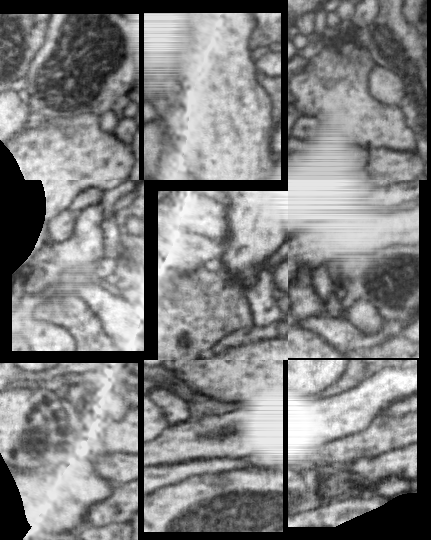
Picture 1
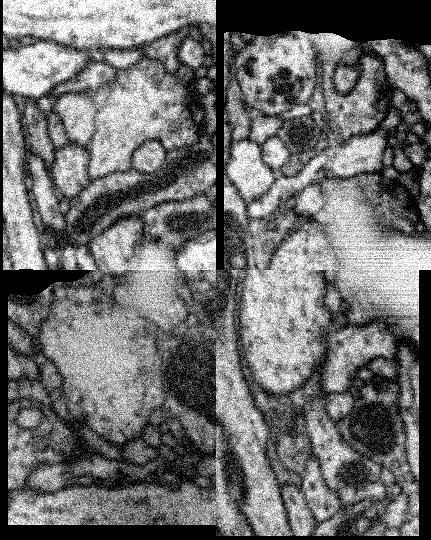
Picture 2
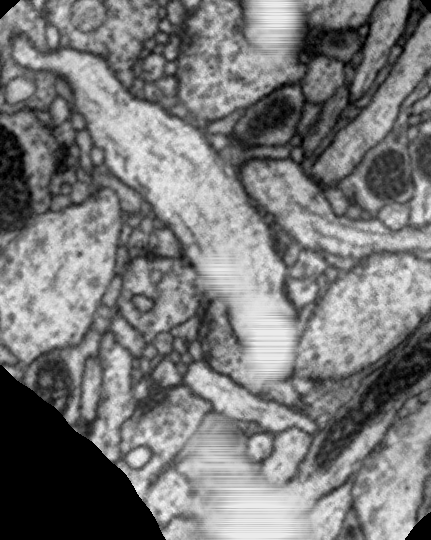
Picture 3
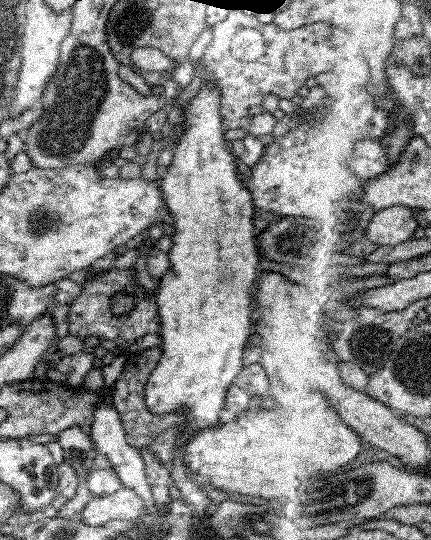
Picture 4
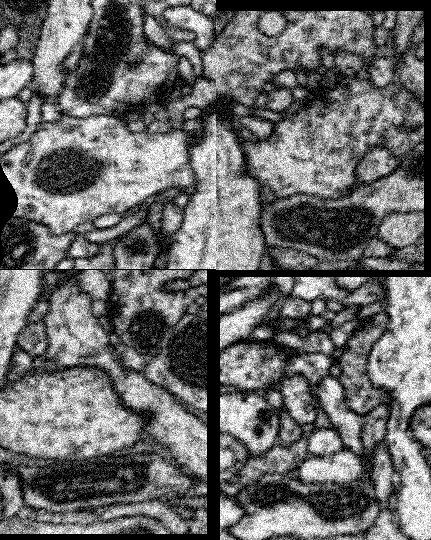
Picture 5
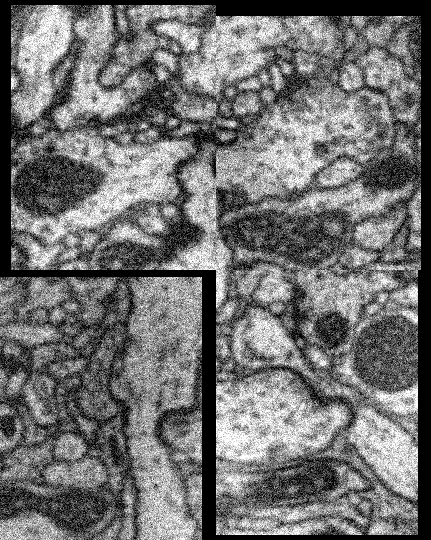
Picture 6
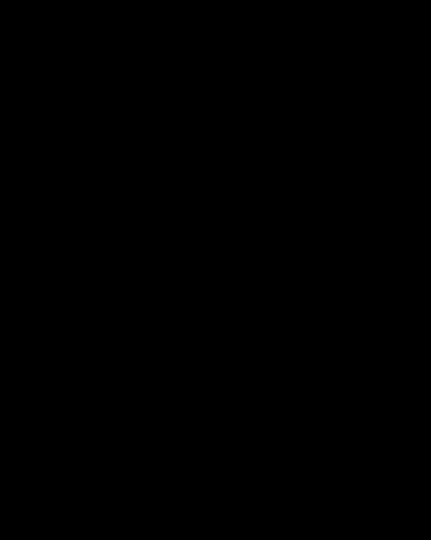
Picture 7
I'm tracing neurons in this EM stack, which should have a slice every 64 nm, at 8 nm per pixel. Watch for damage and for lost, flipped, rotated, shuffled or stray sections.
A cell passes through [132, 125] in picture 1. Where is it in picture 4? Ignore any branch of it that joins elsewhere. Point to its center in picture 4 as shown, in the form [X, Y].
[132, 172]

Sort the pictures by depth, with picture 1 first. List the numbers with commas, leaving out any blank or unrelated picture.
1, 2, 3, 4, 5, 6

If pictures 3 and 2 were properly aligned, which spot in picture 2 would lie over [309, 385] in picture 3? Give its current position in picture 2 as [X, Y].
[289, 234]

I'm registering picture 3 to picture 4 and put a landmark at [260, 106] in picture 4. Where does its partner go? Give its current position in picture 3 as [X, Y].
[138, 52]

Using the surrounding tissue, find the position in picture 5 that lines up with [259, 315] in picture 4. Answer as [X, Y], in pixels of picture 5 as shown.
[46, 275]

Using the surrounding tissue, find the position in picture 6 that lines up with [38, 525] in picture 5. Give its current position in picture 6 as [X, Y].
[228, 529]

